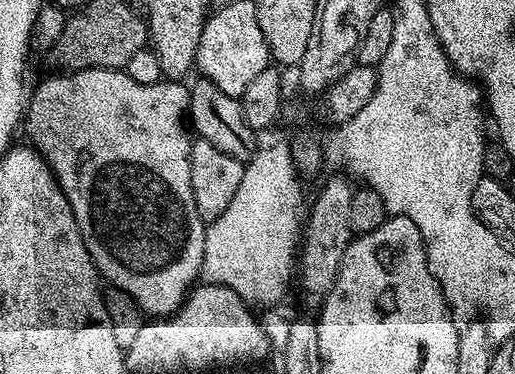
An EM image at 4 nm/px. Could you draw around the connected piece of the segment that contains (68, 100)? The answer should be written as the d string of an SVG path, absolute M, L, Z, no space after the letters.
M74 70L56 72L53 75L53 78L38 83L36 91L33 94L31 91L30 97L27 99L26 126L28 122L29 138L27 141L48 161L53 176L58 180L66 200L74 212L74 220L78 224L82 240L94 260L101 279L107 285L122 288L122 292L130 292L130 296L134 296L134 300L145 315L167 318L168 315L175 314L183 306L184 299L190 293L190 287L200 278L200 269L204 259L206 224L198 216L198 208L194 204L194 192L190 188L192 142L190 137L188 138L190 130L186 125L189 87L180 80L161 80L154 84L138 84L138 80L130 80L130 76L124 70Z

